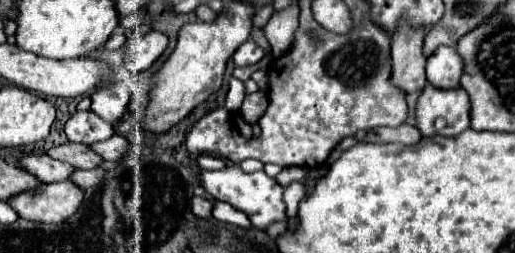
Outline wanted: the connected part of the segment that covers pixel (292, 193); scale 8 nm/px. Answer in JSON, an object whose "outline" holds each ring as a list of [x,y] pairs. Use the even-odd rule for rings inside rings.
{"outline":[[[293,182],[285,188],[285,204],[287,204],[287,216],[295,216],[297,214],[297,208],[299,208],[299,202],[305,198],[305,186],[303,182]]]}

